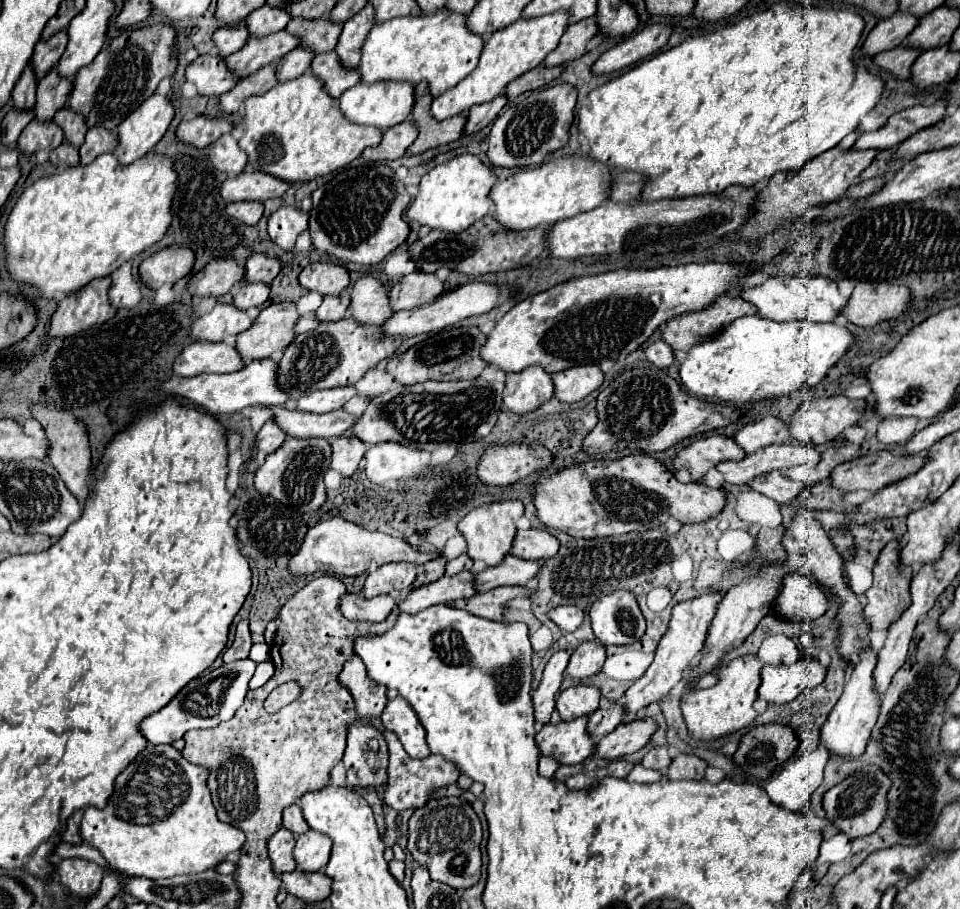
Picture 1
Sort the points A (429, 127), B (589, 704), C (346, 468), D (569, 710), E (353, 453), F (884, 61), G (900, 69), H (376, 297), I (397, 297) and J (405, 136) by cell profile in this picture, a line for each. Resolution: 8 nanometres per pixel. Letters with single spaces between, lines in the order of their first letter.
A
B D
C E
F G
H
I
J

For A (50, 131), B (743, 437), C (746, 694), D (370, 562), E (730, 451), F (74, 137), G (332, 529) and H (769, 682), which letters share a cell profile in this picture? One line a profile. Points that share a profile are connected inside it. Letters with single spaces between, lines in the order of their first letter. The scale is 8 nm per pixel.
A
B
C
D G
E
F
H

